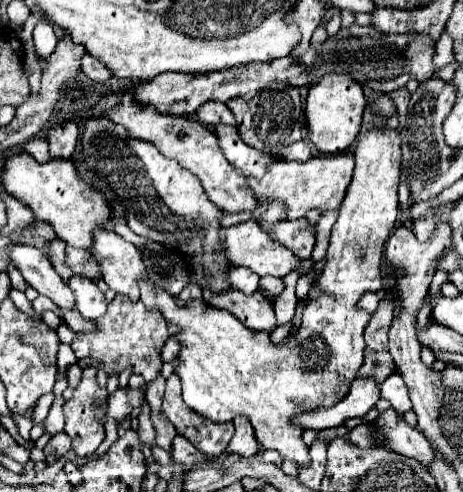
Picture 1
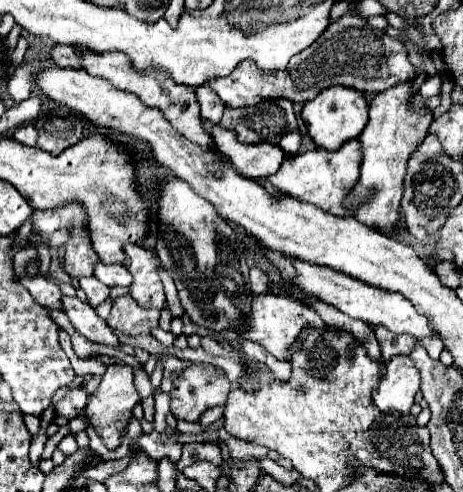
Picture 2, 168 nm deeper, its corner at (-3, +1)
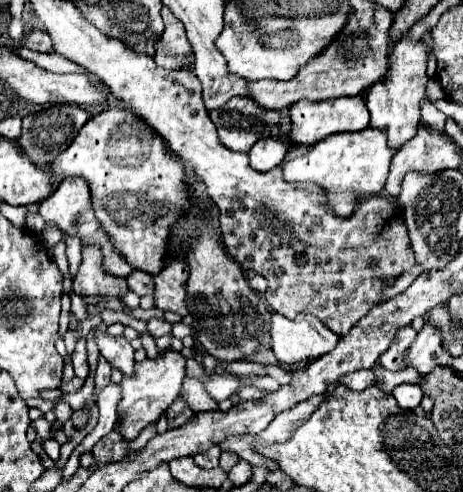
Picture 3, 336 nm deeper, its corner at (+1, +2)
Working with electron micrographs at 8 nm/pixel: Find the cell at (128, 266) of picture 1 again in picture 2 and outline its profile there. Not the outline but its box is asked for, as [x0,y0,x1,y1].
[124,245,164,309]

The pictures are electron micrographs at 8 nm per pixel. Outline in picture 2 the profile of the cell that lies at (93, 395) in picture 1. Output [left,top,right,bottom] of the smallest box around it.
[84,365,140,449]

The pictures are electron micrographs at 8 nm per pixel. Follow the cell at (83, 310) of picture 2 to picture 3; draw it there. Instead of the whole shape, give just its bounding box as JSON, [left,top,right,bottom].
[96,332,134,376]

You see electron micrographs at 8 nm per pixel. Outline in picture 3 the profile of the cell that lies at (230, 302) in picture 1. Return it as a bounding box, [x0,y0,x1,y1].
[272,314,340,364]

